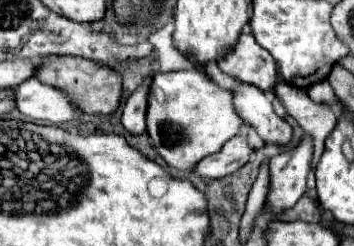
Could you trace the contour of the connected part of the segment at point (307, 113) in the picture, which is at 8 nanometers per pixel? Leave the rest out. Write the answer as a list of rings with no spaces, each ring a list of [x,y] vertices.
[[[278,83],[276,85],[276,97],[284,103],[288,115],[292,115],[298,125],[304,129],[304,133],[312,139],[314,145],[314,157],[312,157],[312,165],[310,165],[310,173],[308,173],[308,183],[306,183],[306,195],[312,197],[314,203],[318,203],[316,199],[316,181],[314,181],[314,167],[318,165],[322,151],[324,151],[324,141],[326,137],[332,133],[332,129],[336,127],[338,121],[338,113],[328,107],[328,105],[316,105],[312,103],[312,99],[308,97],[306,89],[298,89],[292,87],[290,83]]]

